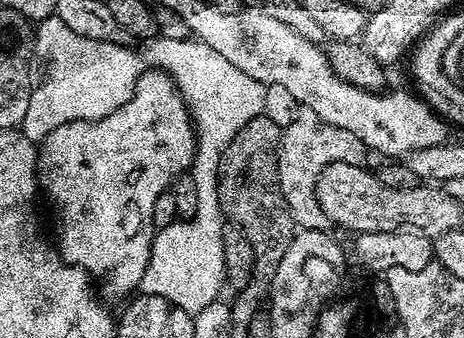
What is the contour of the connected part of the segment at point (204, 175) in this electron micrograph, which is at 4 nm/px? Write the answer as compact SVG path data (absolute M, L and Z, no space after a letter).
M197 42L196 80L179 86L188 105L193 128L197 132L195 159L191 174L197 184L198 208L192 218L178 219L153 236L150 263L140 280L141 292L160 295L175 306L195 315L219 300L225 286L225 256L222 235L225 220L218 199L218 167L231 139L250 121L261 116L265 107L267 86L250 78L244 71L227 63L226 59L206 44Z

